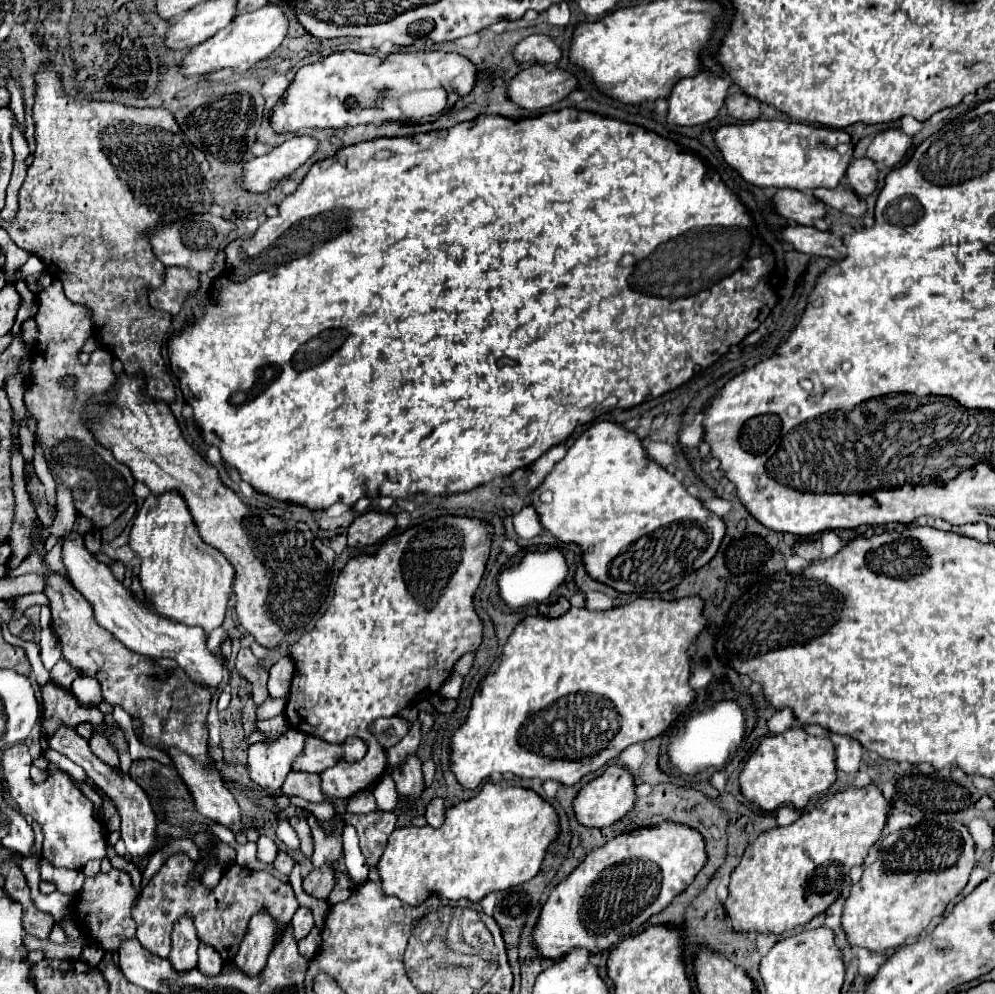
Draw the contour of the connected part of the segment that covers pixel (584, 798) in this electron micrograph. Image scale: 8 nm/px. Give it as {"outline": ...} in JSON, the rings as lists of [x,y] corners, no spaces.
{"outline":[[[608,766],[600,776],[596,776],[590,784],[586,784],[578,792],[578,796],[574,798],[574,812],[580,824],[604,828],[604,826],[612,826],[616,820],[632,812],[636,800],[638,796],[636,796],[634,774],[630,774],[624,766]]]}

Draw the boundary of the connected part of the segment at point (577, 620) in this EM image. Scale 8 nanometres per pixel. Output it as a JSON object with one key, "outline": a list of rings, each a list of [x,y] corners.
{"outline":[[[686,596],[680,600],[650,600],[650,598],[636,598],[634,602],[626,606],[616,606],[610,610],[594,612],[588,608],[570,608],[564,616],[560,618],[546,618],[546,616],[530,616],[524,618],[516,630],[512,632],[508,644],[502,650],[502,656],[498,658],[498,668],[494,666],[494,672],[490,672],[482,684],[480,692],[472,700],[470,714],[460,726],[460,730],[454,732],[452,736],[452,772],[456,774],[458,782],[464,788],[476,788],[480,780],[488,778],[494,772],[506,774],[512,772],[522,778],[540,778],[540,780],[558,780],[566,786],[578,784],[584,776],[596,774],[602,766],[606,766],[612,758],[616,758],[624,748],[636,742],[644,742],[650,738],[660,736],[664,730],[672,726],[672,722],[686,710],[688,704],[694,702],[696,692],[690,686],[690,656],[688,648],[692,646],[692,640],[708,626],[708,620],[704,616],[704,600],[700,596]]]}

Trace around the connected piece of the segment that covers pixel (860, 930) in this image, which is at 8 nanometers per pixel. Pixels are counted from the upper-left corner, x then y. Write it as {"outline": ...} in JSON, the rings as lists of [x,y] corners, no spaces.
{"outline":[[[924,822],[902,830],[900,836],[888,834],[882,850],[874,862],[864,864],[864,874],[844,904],[842,930],[846,932],[848,944],[864,946],[872,952],[882,952],[886,948],[898,948],[908,938],[916,938],[928,926],[934,916],[942,916],[946,906],[964,890],[968,884],[972,868],[978,864],[974,856],[974,840],[964,824],[936,824]]]}

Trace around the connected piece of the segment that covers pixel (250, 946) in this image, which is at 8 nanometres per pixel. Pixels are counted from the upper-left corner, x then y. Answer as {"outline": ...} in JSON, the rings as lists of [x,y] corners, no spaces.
{"outline":[[[258,912],[256,916],[252,916],[252,920],[248,922],[248,932],[244,934],[244,940],[234,956],[236,966],[250,976],[260,974],[266,964],[266,956],[274,946],[274,936],[276,920],[272,920],[268,912]]]}

